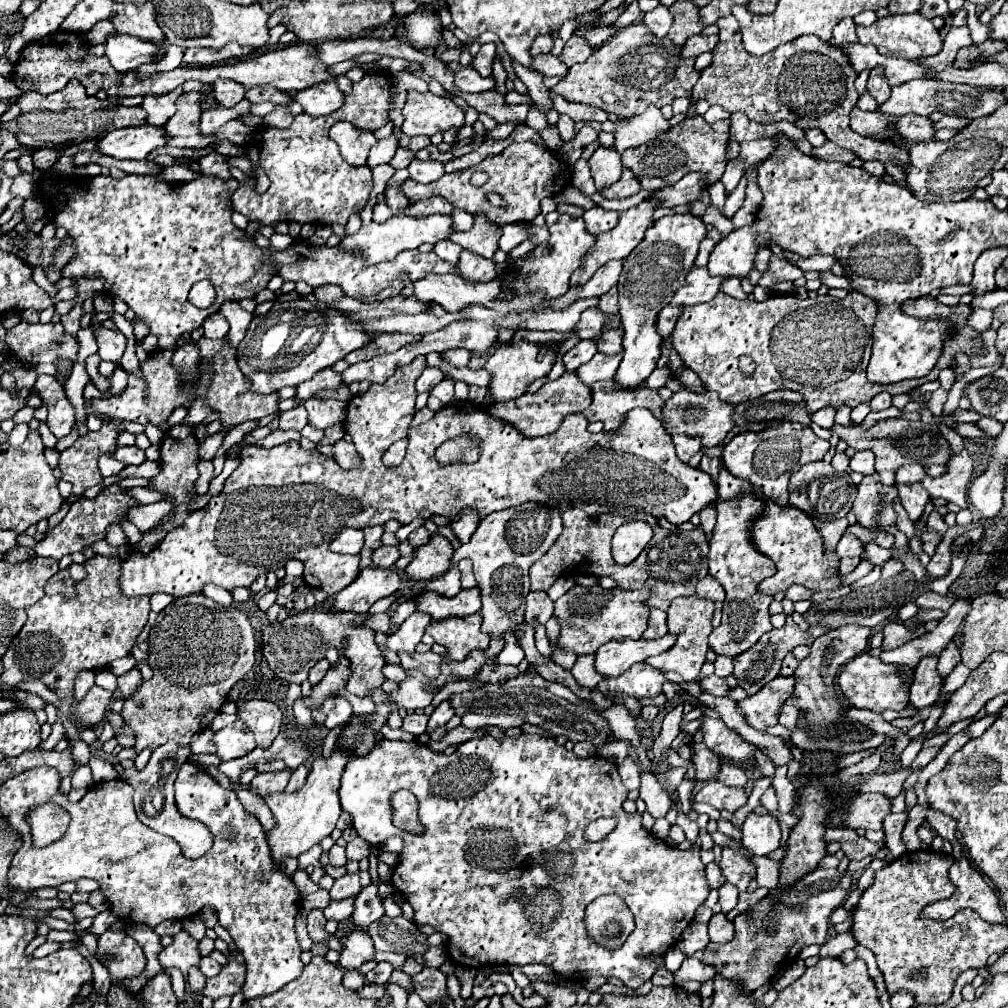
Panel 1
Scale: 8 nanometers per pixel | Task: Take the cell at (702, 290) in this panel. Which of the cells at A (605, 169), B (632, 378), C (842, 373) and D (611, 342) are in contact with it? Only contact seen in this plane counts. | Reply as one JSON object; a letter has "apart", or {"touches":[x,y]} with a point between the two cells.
{"A":"apart","B":{"touches":[682,285]},"C":{"touches":[702,301]},"D":"apart"}

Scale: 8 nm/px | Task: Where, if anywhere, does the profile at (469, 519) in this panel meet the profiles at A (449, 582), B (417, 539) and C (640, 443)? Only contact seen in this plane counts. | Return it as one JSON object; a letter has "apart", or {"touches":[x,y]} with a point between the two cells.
{"A":"apart","B":"apart","C":{"touches":[469,509]}}

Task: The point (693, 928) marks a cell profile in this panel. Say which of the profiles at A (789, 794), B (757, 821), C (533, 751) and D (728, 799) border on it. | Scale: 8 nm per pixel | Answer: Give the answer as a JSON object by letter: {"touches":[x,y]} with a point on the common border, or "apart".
{"A":"apart","B":"apart","C":{"touches":[683,932]},"D":"apart"}

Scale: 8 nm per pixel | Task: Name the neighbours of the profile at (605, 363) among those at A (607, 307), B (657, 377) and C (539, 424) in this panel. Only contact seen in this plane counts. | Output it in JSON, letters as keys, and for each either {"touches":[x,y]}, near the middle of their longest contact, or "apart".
{"A":"apart","B":"apart","C":{"touches":[581,380]}}

